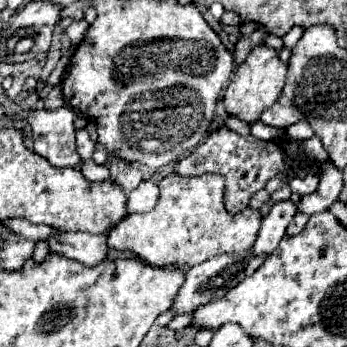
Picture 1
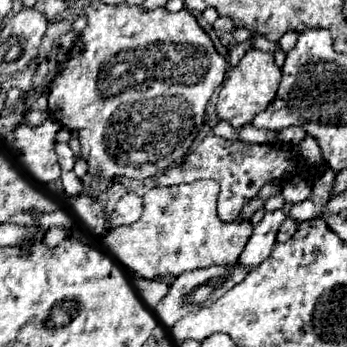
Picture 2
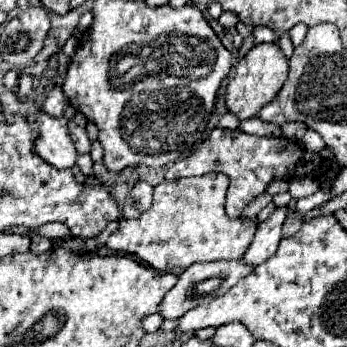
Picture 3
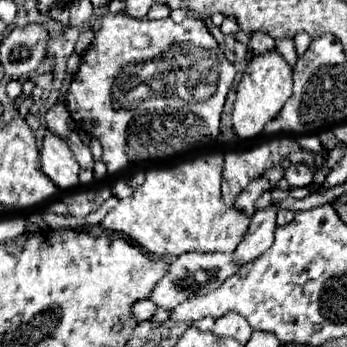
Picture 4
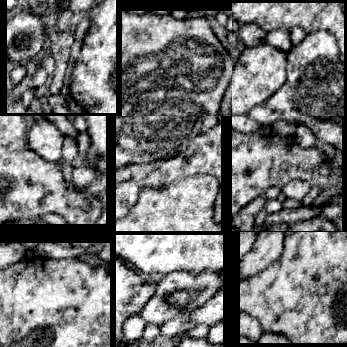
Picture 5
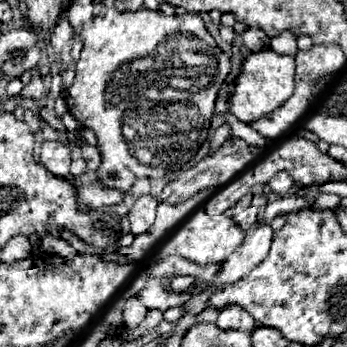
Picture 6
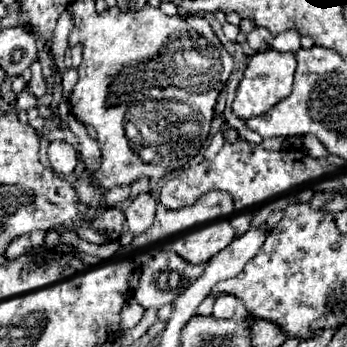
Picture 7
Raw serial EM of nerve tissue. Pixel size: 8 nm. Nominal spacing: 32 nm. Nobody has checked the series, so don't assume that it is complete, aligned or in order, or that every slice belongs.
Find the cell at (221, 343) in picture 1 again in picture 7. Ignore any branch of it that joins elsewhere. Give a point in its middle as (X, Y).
(228, 307)

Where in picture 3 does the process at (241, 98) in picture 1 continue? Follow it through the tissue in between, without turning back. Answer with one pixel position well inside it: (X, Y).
(259, 77)

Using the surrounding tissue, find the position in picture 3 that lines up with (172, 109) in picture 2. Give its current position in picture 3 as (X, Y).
(183, 100)

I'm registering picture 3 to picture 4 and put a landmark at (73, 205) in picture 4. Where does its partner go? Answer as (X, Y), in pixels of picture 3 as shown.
(78, 226)

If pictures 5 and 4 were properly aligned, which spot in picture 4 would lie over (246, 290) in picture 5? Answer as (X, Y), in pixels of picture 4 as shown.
(236, 286)

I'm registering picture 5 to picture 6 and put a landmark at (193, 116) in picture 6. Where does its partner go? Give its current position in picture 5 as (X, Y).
(197, 115)

